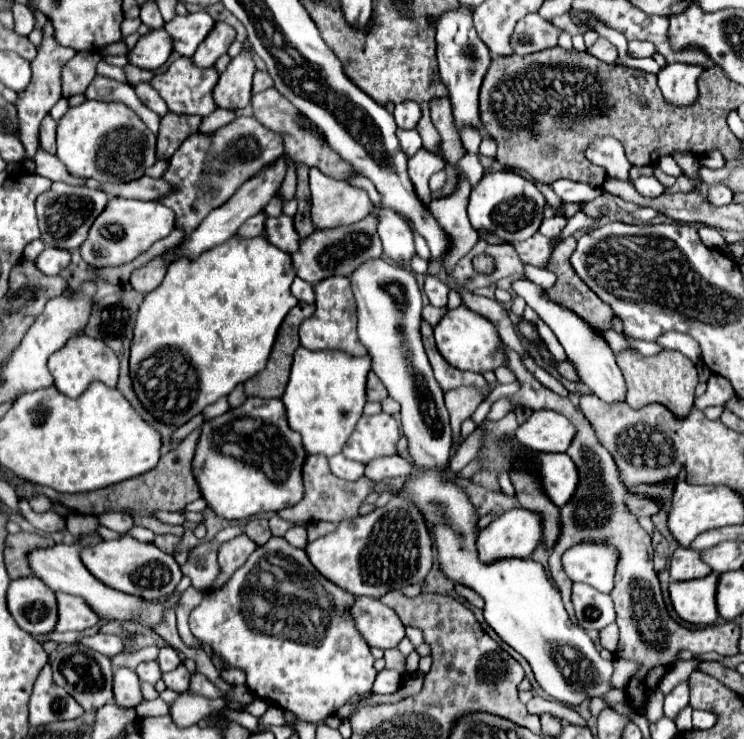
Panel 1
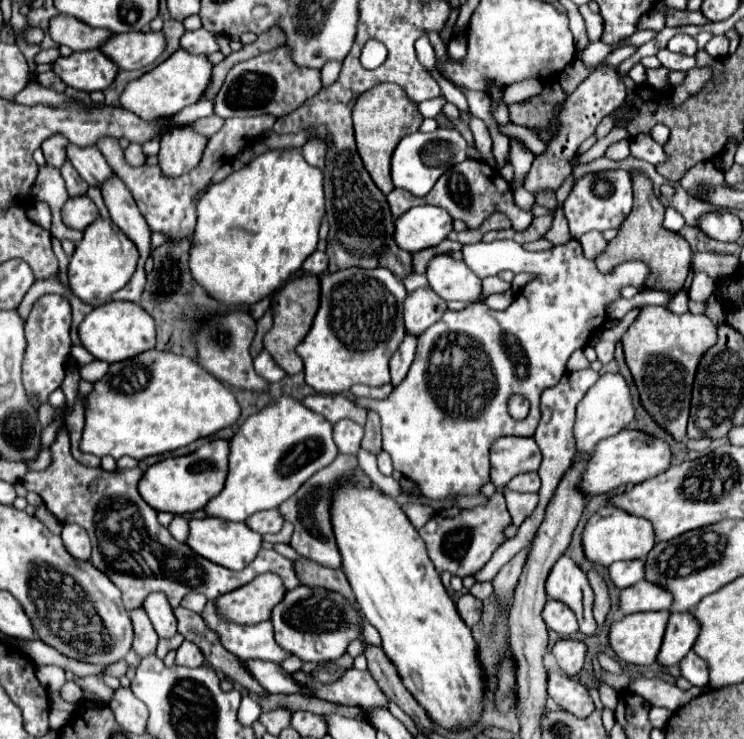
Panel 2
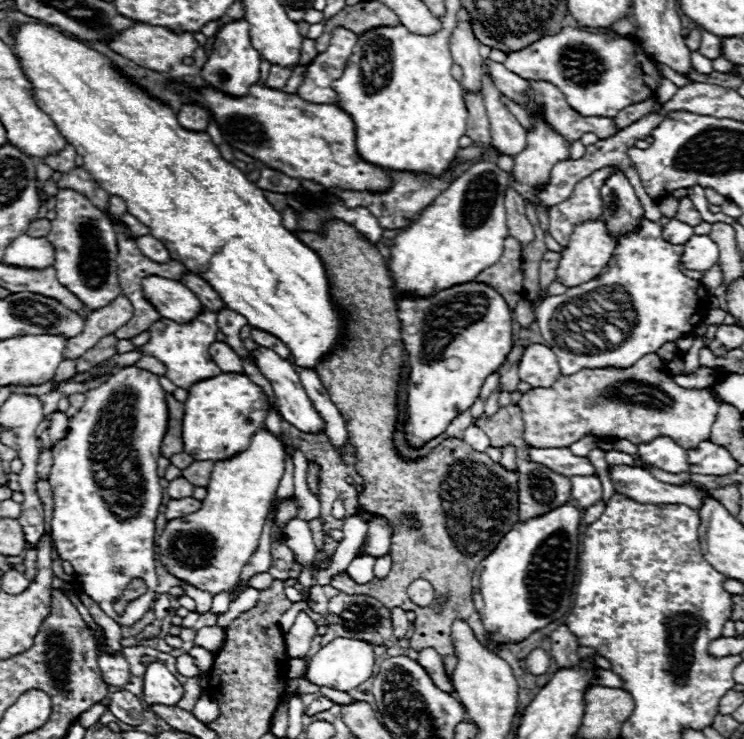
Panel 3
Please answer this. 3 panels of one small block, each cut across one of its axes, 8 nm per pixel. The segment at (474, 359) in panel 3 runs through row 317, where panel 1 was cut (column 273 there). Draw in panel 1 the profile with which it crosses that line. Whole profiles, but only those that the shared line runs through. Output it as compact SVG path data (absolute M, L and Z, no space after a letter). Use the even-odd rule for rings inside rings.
M248 398L242 406L230 408L226 414L202 424L196 456L192 460L192 474L200 484L200 492L218 516L226 520L250 518L258 512L278 512L296 504L302 498L302 464L306 452L300 434L288 428L286 410L278 398Z

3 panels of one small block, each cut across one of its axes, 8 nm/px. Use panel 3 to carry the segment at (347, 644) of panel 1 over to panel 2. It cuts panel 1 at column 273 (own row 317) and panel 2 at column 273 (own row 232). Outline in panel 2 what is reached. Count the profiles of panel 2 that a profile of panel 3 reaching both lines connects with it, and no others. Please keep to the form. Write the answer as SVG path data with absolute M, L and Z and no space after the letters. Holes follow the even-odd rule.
M208 600L206 608L202 610L202 620L206 626L218 634L222 646L236 654L240 660L248 658L260 658L260 660L270 660L276 664L282 664L286 658L292 654L280 648L274 640L274 628L272 622L260 622L252 626L242 626L242 624L232 624L230 620L224 620L218 614L216 602Z

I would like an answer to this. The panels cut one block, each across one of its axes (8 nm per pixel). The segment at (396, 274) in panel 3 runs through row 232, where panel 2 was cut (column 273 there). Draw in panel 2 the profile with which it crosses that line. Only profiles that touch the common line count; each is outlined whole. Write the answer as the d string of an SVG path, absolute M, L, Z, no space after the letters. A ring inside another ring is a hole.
M280 396L272 404L264 406L260 412L246 418L246 422L234 434L234 438L230 440L230 472L226 478L226 486L214 500L210 500L210 504L204 510L216 518L244 522L254 512L278 508L314 472L328 466L336 458L336 454L338 448L332 440L332 424L322 414L316 414L310 408L306 408L300 400L294 400L292 396Z

